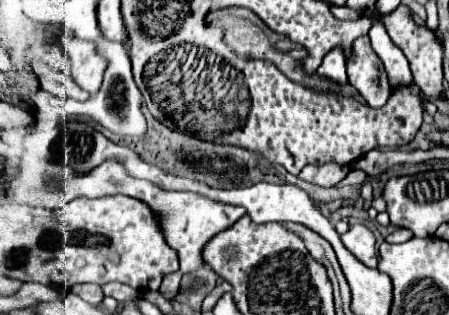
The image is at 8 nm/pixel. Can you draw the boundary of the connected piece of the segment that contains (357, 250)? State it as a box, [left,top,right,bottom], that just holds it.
[341,223,377,267]

